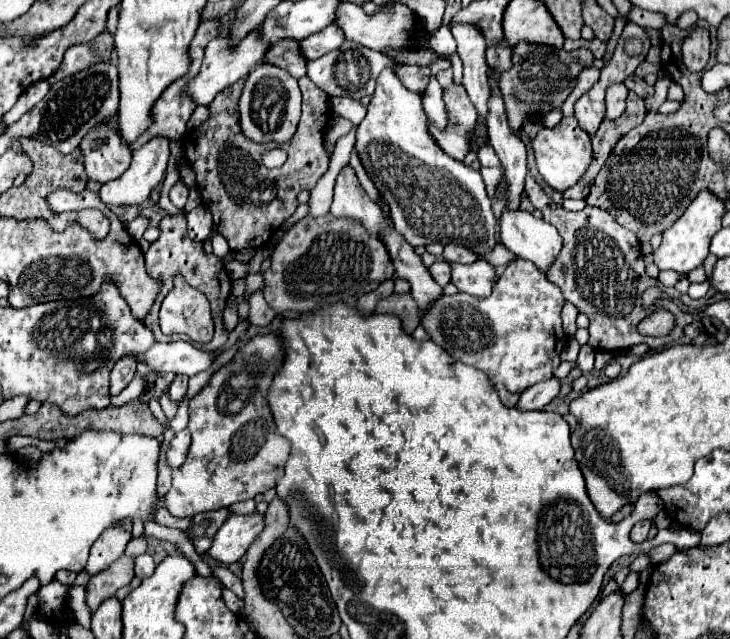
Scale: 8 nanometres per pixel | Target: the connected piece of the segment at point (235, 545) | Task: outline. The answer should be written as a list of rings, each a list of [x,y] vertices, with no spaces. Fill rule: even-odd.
[[[252,512],[252,514],[232,514],[222,528],[214,536],[214,544],[208,550],[210,558],[214,558],[220,564],[232,564],[238,562],[250,544],[262,534],[266,522],[264,514]]]

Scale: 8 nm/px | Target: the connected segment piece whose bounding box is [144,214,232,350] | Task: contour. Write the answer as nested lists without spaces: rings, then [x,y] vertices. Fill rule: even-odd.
[[[182,214],[164,216],[164,218],[160,220],[158,228],[160,228],[160,238],[158,238],[158,240],[148,248],[148,252],[146,252],[146,270],[148,270],[148,274],[150,274],[152,278],[162,280],[162,282],[164,282],[164,288],[160,290],[160,296],[156,298],[156,304],[152,306],[152,312],[150,312],[150,316],[146,316],[144,324],[154,332],[156,342],[165,341],[164,337],[159,338],[159,336],[165,335],[160,331],[158,313],[162,300],[164,300],[166,294],[174,288],[172,276],[174,276],[176,272],[180,272],[192,288],[196,288],[196,290],[200,290],[200,292],[208,296],[212,314],[214,314],[212,315],[215,327],[214,336],[210,342],[202,345],[201,348],[203,350],[216,350],[216,348],[224,346],[224,342],[228,340],[228,330],[222,326],[222,312],[224,312],[226,300],[228,300],[228,296],[230,296],[230,292],[232,292],[232,280],[230,280],[230,276],[228,276],[224,264],[222,264],[214,254],[206,252],[202,242],[194,242],[194,240],[188,238],[186,218],[184,218]],[[222,276],[224,276],[224,278],[222,278]],[[222,286],[224,286],[224,294],[222,294]]]

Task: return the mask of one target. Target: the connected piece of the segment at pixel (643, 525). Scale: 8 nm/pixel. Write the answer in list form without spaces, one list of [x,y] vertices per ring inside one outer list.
[[[640,520],[640,522],[636,522],[634,528],[632,528],[632,532],[630,532],[630,540],[632,540],[632,542],[644,542],[644,540],[648,538],[650,526],[652,526],[650,520]]]

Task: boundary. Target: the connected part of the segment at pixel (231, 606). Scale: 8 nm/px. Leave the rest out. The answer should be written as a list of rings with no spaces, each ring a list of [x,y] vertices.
[[[224,588],[222,598],[228,609],[234,613],[239,613],[243,608],[243,601],[240,600],[230,589]]]

